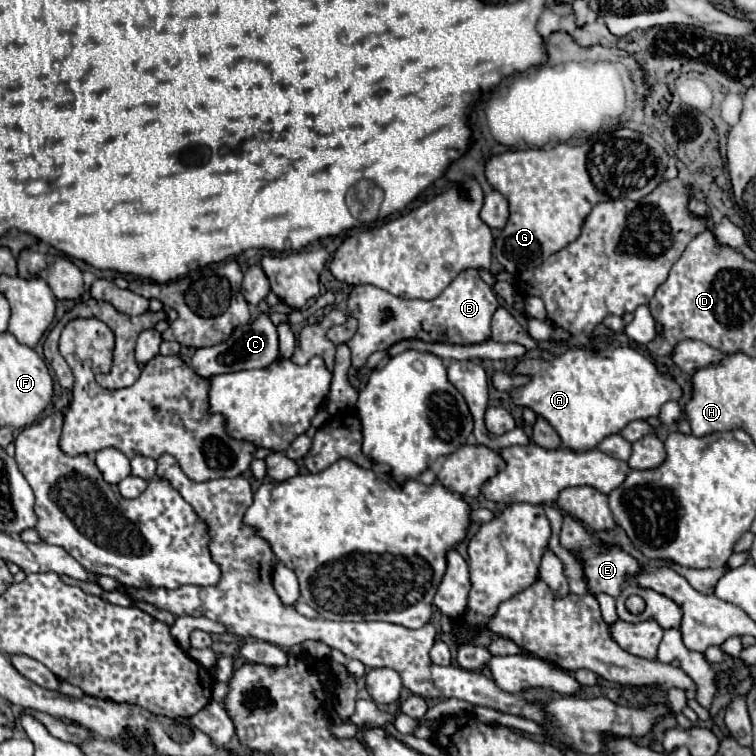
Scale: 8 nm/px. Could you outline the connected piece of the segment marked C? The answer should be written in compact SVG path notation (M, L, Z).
M273 309L267 313L261 313L257 319L251 323L245 323L235 329L235 335L229 335L225 341L211 345L211 347L201 347L193 353L191 357L191 367L197 375L209 379L215 375L223 373L235 373L235 371L245 371L245 369L261 369L273 363L279 357L279 345L277 345L277 329L271 321Z

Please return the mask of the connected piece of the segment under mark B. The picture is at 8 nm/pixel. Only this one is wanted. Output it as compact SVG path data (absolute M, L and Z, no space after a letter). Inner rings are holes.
M477 269L461 271L449 287L435 299L401 299L373 285L359 285L349 291L347 313L359 321L359 329L347 343L353 353L353 367L363 367L371 353L387 349L403 339L421 339L425 343L483 343L491 337L491 317L499 307L493 289L479 277Z

